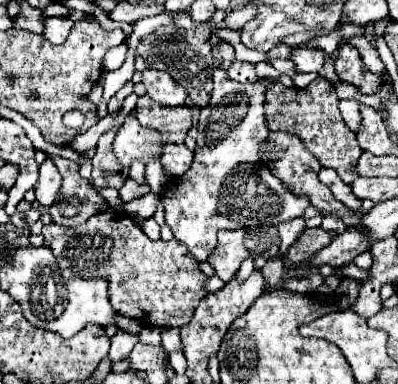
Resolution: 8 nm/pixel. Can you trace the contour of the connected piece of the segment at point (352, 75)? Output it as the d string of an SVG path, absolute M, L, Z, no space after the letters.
M344 43L340 47L340 53L338 53L334 65L336 65L336 73L338 73L340 81L346 81L346 83L358 87L362 93L372 95L382 85L382 81L378 81L378 77L368 71L358 49L350 43Z

